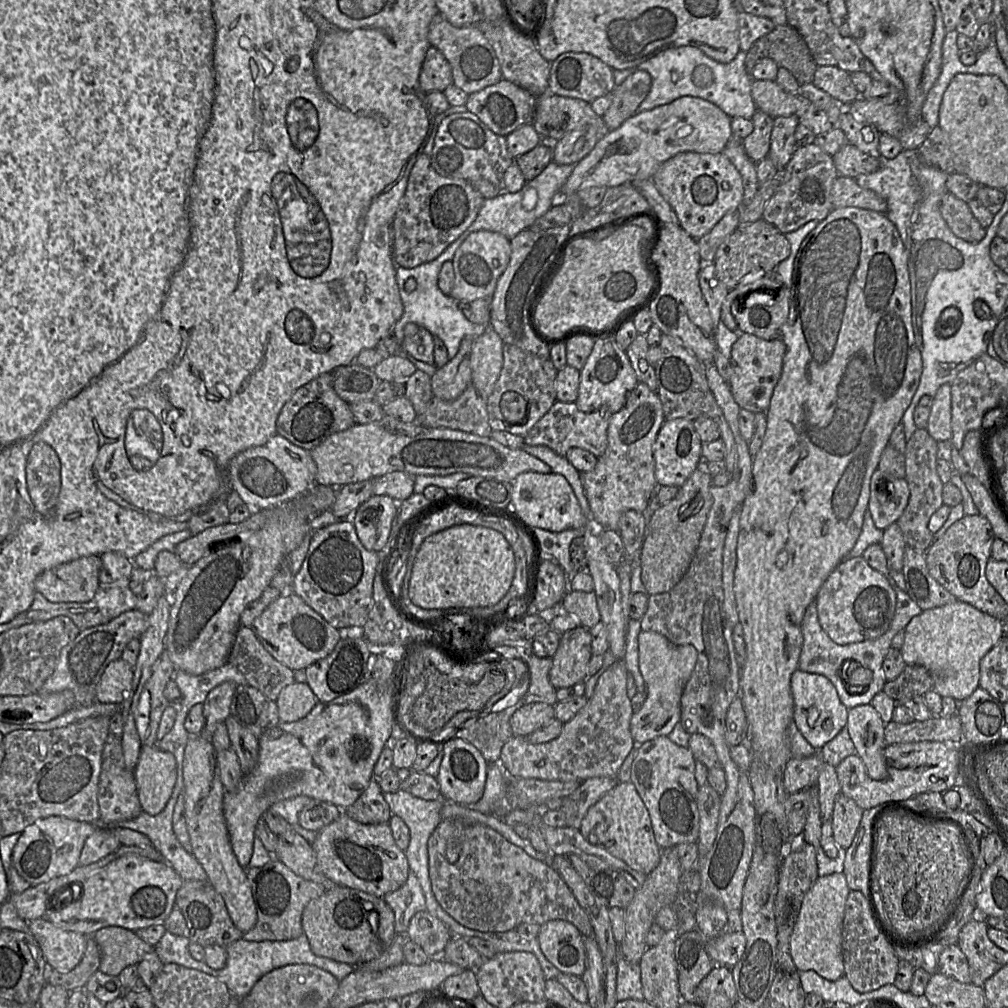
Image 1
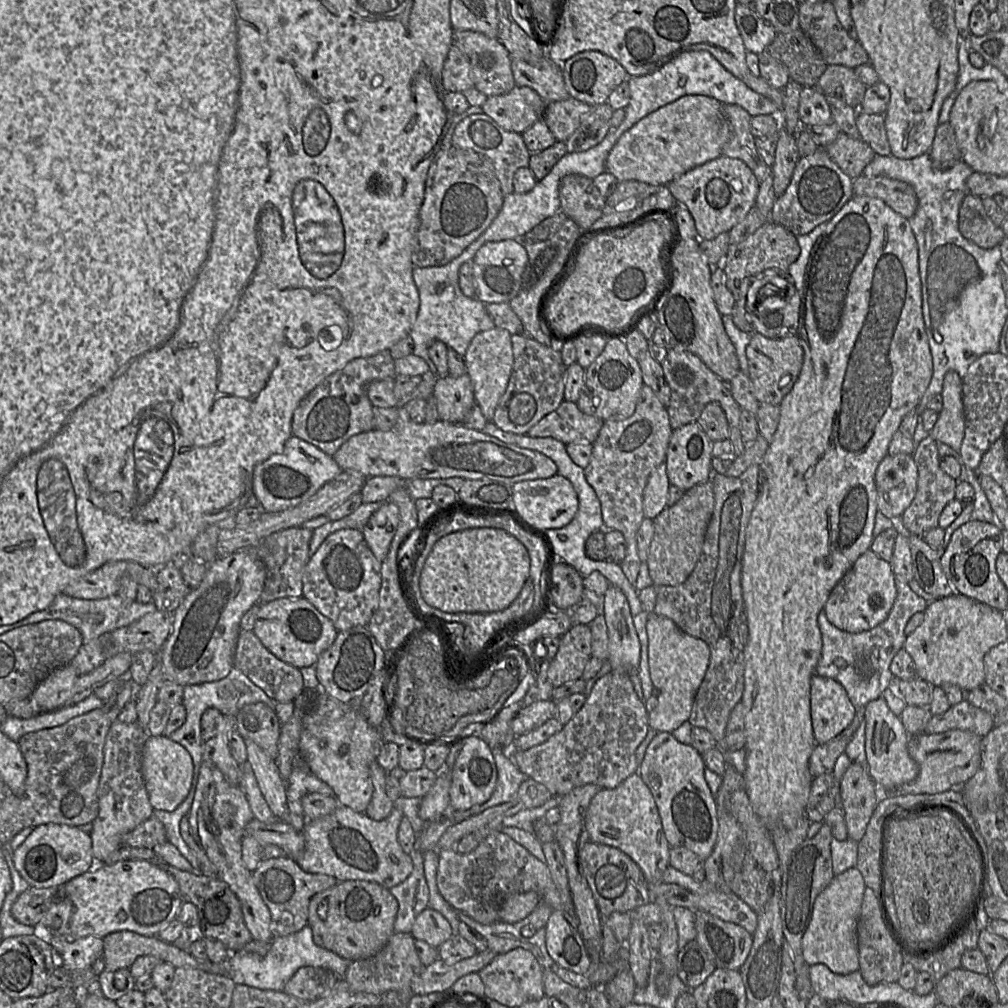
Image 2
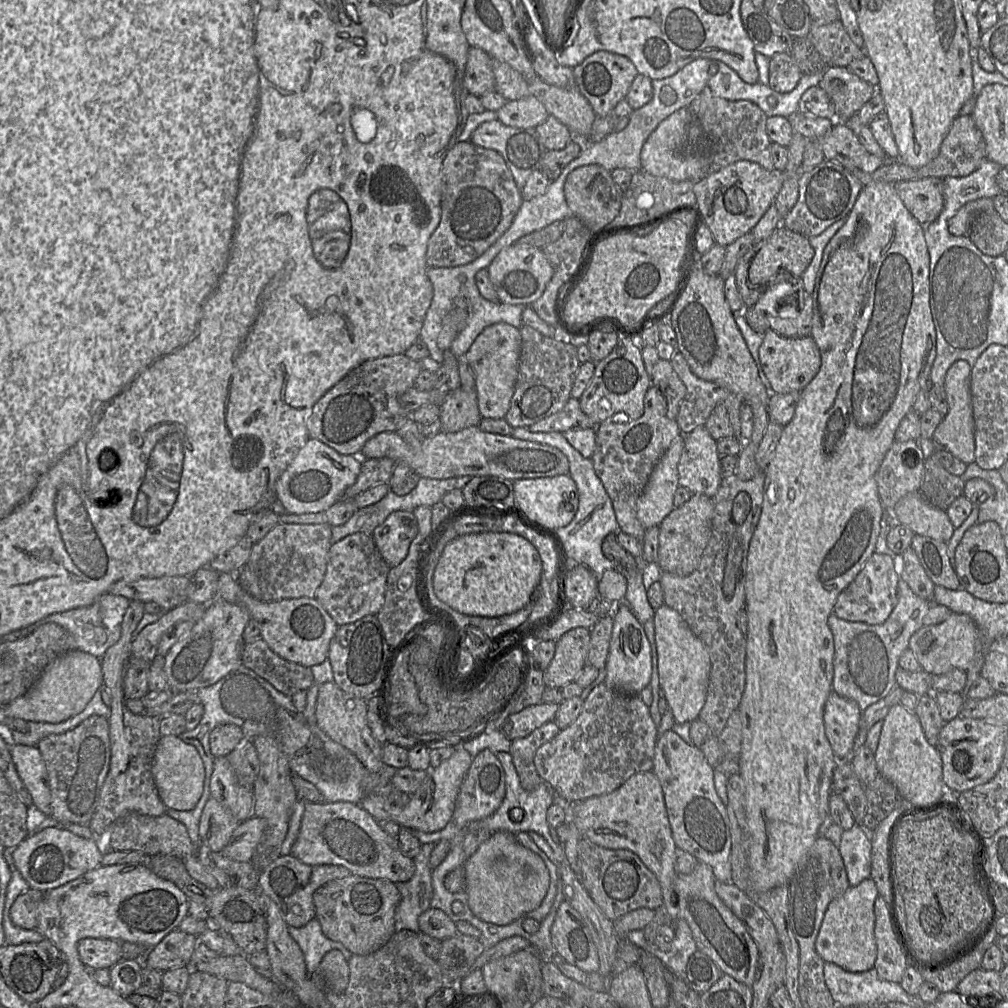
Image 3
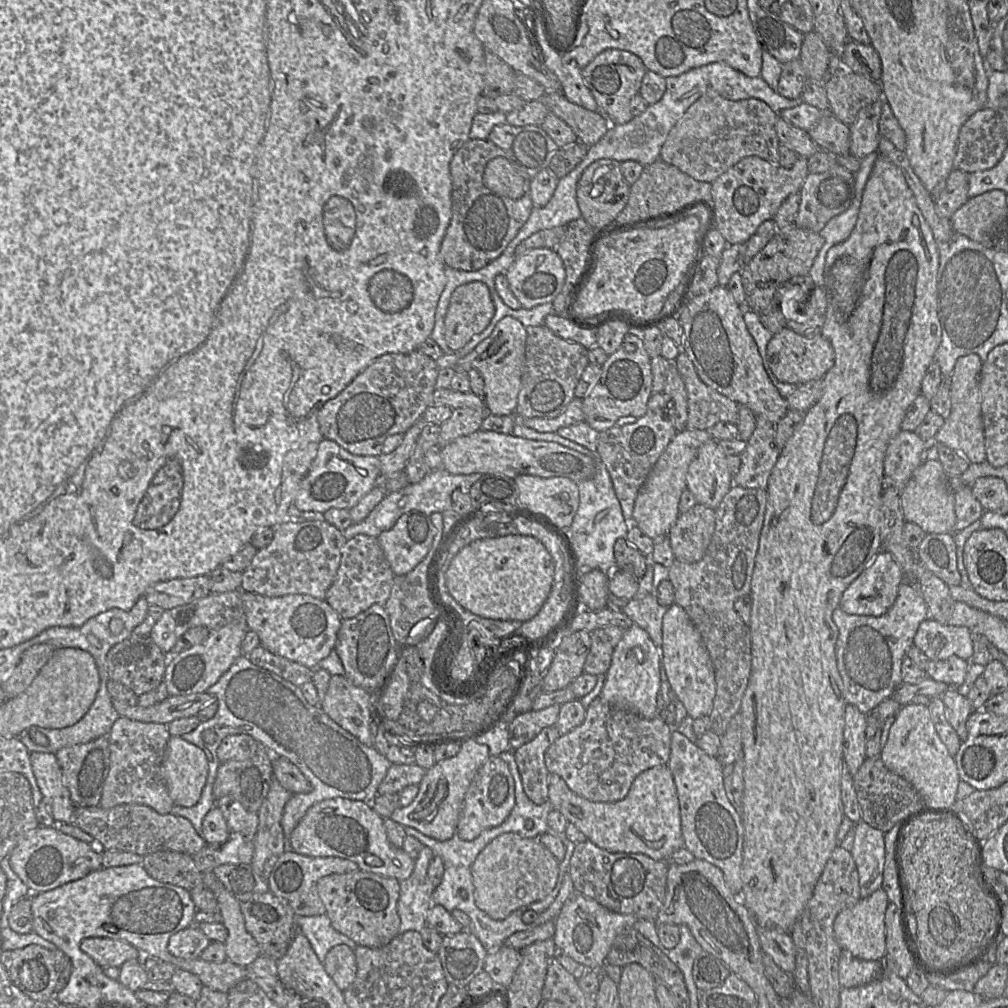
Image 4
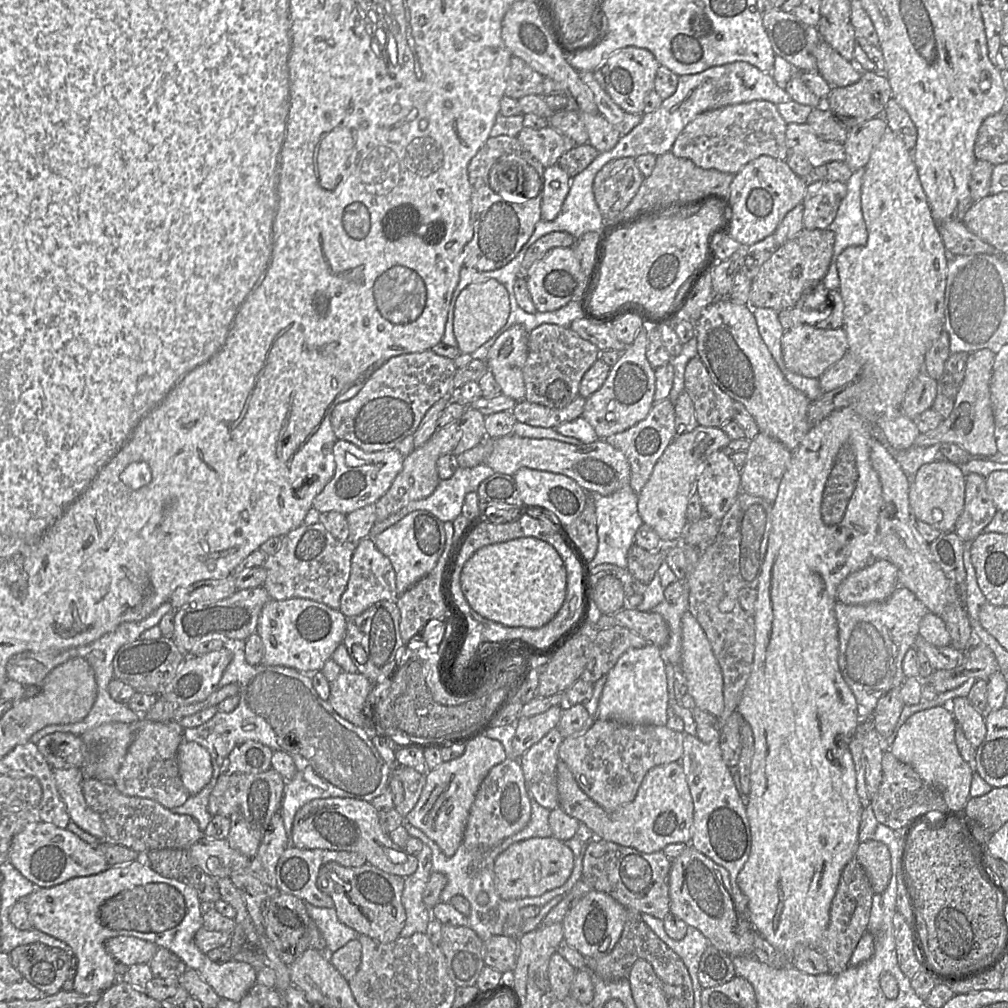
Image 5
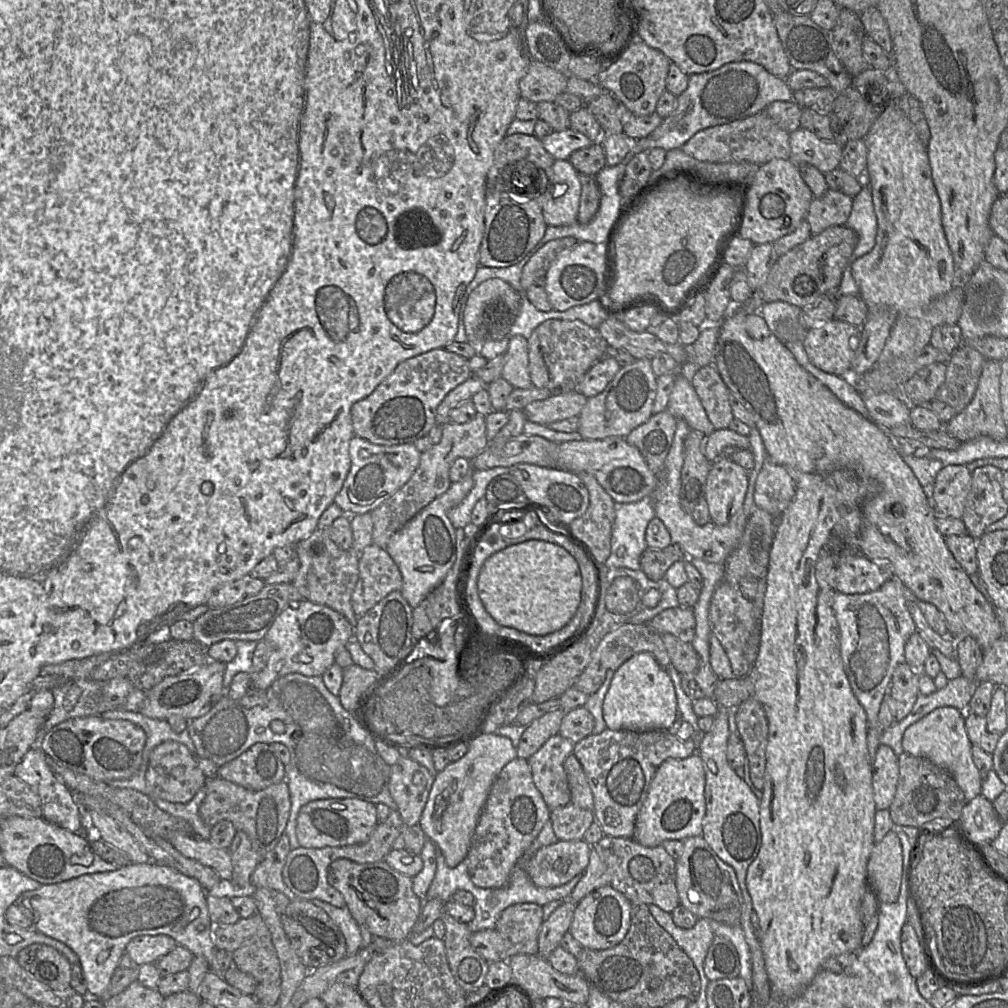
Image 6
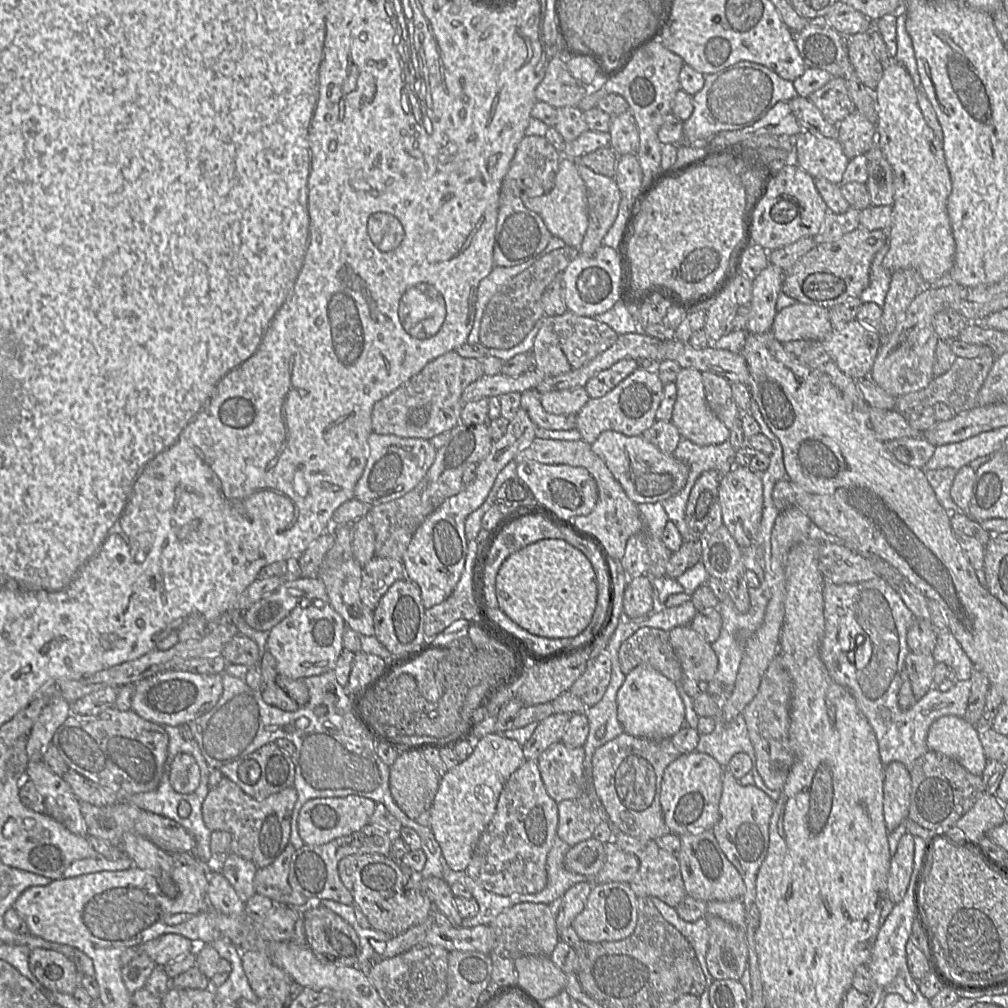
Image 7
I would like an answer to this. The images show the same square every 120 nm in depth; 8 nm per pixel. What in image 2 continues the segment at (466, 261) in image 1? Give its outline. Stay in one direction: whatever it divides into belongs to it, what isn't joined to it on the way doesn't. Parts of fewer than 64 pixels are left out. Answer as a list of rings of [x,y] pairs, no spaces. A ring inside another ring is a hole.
[[[521,240],[488,242],[481,246],[471,259],[476,283],[475,297],[485,304],[508,303],[520,290],[527,260],[527,251]]]

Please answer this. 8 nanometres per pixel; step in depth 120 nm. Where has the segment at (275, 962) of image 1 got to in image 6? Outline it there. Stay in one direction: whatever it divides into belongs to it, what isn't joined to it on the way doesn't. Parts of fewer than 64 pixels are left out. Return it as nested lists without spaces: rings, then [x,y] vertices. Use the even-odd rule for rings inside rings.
[[[320,899],[309,900],[323,909],[342,931],[347,946],[347,956],[356,954],[362,948],[360,926],[347,907],[336,907]]]

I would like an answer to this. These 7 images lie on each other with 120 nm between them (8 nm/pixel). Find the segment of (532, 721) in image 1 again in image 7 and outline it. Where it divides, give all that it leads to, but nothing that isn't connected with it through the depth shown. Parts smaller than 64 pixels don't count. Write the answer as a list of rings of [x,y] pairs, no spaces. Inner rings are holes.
[[[554,713],[540,721],[529,740],[522,746],[525,760],[533,760],[537,764],[543,751],[562,741],[570,716],[568,713]]]

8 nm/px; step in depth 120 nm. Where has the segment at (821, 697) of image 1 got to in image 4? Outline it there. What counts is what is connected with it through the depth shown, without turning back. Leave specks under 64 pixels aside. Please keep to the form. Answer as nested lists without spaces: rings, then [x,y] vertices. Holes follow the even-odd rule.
[[[847,704],[843,742],[843,761],[852,775],[856,774],[867,759],[867,718],[856,706]]]

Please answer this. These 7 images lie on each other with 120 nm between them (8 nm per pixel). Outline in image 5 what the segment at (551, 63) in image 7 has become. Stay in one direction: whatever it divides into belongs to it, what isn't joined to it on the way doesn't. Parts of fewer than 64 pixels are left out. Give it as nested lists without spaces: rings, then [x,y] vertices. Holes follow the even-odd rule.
[[[512,56],[506,78],[505,96],[520,99],[535,94],[542,95],[544,77],[522,59]]]

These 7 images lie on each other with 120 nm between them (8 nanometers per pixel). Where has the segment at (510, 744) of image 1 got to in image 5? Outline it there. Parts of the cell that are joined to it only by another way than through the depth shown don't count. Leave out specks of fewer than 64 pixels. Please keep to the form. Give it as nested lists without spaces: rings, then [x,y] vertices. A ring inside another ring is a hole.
[[[595,719],[584,733],[565,738],[559,749],[562,760],[581,790],[607,812],[632,802],[645,775],[654,767],[680,762],[683,733],[667,726],[627,724]]]

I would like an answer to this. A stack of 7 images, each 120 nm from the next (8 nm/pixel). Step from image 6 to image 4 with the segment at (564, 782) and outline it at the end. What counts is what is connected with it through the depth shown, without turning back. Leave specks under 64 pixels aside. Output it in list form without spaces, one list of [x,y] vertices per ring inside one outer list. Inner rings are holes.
[[[548,726],[528,743],[512,750],[524,792],[535,804],[543,804],[549,799],[549,771],[545,765],[544,753],[559,736],[560,733],[555,726]]]

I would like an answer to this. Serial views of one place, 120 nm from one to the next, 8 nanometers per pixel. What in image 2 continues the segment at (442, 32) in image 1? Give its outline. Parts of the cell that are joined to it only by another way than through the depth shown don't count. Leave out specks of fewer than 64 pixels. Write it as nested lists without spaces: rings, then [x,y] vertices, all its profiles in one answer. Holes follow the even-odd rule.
[[[454,30],[453,45],[467,57],[474,88],[486,96],[509,93],[515,86],[511,55],[498,39],[480,32]]]

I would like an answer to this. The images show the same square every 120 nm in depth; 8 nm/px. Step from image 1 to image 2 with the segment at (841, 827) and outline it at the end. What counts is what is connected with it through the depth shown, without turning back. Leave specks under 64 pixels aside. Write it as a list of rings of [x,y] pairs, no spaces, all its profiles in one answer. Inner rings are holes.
[[[851,762],[841,779],[840,790],[848,837],[859,842],[881,798],[881,790],[868,772],[868,763],[865,768]]]

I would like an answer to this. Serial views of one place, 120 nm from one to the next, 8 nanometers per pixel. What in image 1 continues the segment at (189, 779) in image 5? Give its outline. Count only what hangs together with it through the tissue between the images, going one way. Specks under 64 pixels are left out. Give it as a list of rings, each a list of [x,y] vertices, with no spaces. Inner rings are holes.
[[[155,745],[142,746],[134,776],[142,811],[150,815],[162,812],[177,779],[174,755],[160,750]]]

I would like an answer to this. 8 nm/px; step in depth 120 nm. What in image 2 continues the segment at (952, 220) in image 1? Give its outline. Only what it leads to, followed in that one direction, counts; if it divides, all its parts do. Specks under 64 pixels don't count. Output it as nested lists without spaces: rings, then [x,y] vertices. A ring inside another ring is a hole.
[[[967,195],[959,208],[958,227],[969,241],[983,249],[999,246],[1006,238],[1001,227],[996,226],[987,215],[982,198]]]

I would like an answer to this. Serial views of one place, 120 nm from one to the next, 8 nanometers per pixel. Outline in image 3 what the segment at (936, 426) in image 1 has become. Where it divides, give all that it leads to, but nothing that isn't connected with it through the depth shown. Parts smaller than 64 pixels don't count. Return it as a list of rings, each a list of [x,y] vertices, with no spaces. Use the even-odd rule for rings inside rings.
[[[965,360],[954,362],[947,370],[944,389],[947,395],[948,412],[933,433],[933,440],[939,442],[953,456],[965,464],[975,461],[974,420],[970,394],[972,367]]]

